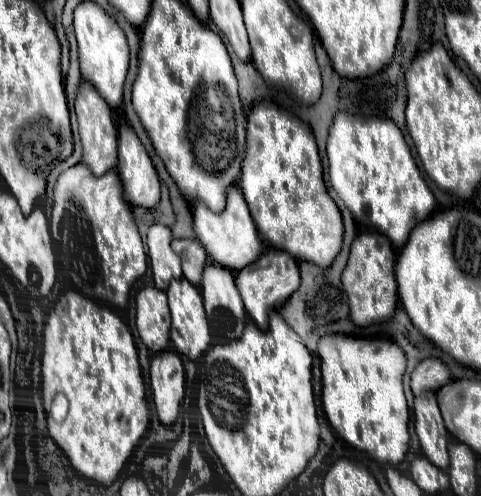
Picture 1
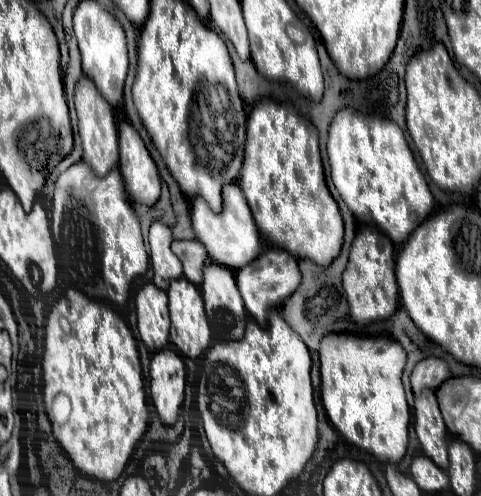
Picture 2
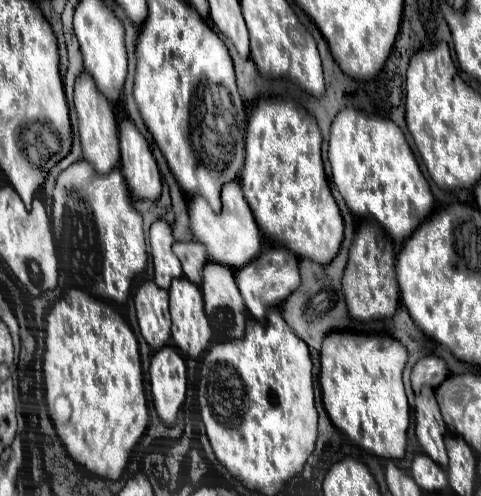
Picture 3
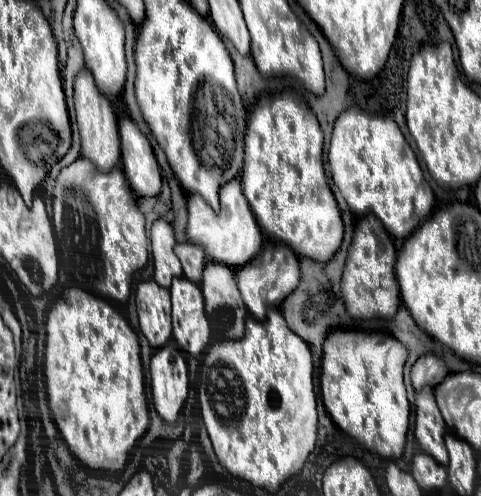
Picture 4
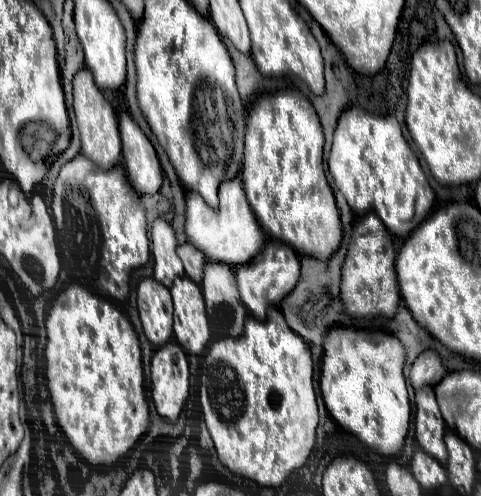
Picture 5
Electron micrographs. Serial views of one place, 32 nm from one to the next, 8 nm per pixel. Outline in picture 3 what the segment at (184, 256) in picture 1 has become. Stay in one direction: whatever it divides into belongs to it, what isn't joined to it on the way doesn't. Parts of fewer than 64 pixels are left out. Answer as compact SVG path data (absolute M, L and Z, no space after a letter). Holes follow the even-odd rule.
M174 242L172 252L178 256L178 260L182 262L182 270L184 276L192 282L192 284L200 284L200 272L206 264L206 252L204 246L200 242Z

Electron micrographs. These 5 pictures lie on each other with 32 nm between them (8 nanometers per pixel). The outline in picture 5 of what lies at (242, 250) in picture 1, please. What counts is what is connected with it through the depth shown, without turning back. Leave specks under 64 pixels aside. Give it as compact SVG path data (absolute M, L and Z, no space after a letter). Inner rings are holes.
M240 178L222 184L222 200L220 210L214 212L196 192L186 196L186 236L190 244L200 248L208 260L218 260L228 266L240 266L252 260L256 252L260 252L264 242L264 232L250 210L250 204L244 196Z

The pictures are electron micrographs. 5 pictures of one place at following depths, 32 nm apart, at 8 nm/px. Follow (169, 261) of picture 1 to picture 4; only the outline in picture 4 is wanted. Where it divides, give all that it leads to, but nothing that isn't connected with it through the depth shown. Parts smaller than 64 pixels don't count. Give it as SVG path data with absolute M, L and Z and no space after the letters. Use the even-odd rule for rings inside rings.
M156 220L150 228L152 260L154 260L154 280L162 288L170 288L174 276L182 276L180 260L174 256L174 232L166 220Z

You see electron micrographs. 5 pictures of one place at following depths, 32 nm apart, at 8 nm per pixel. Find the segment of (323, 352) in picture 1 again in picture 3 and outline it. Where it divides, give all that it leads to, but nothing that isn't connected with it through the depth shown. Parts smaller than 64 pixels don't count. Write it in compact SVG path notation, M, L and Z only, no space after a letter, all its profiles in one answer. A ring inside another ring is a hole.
M332 332L320 348L322 402L332 424L360 448L380 458L400 460L406 452L410 406L406 400L402 370L408 360L406 348L390 336L366 336Z

